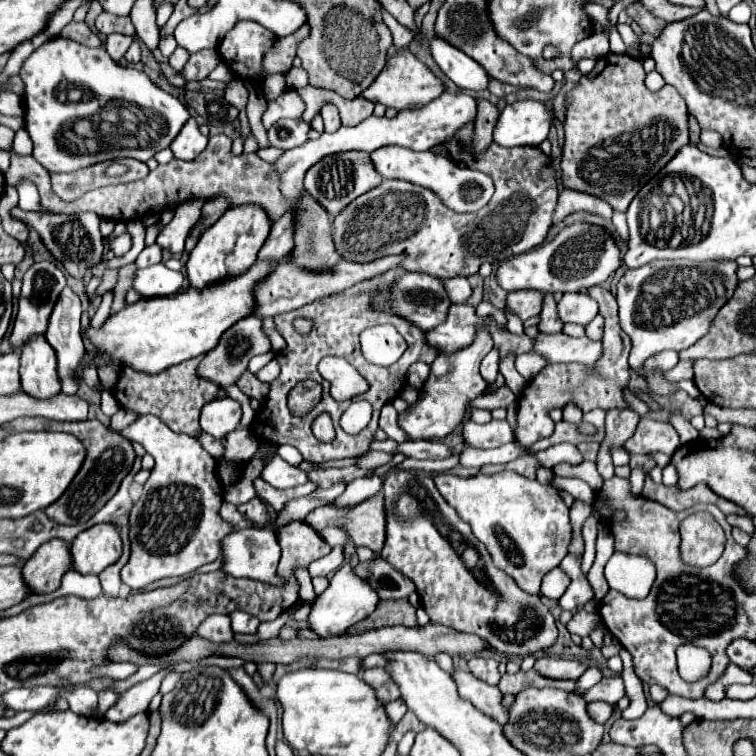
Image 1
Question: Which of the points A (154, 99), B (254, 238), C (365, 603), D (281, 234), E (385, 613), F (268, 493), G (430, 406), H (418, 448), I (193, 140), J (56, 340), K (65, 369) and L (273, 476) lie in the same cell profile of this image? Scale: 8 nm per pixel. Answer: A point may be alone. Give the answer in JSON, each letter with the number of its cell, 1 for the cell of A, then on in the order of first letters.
{"A":1,"B":2,"C":3,"D":4,"E":5,"F":6,"G":7,"H":8,"I":9,"J":10,"K":10,"L":11}

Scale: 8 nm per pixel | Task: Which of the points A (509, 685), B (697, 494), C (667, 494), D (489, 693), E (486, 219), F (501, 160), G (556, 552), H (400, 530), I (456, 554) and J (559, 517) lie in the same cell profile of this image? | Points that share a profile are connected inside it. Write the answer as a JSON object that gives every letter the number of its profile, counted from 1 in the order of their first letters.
{"A":1,"B":2,"C":2,"D":3,"E":4,"F":4,"G":5,"H":6,"I":6,"J":5}

